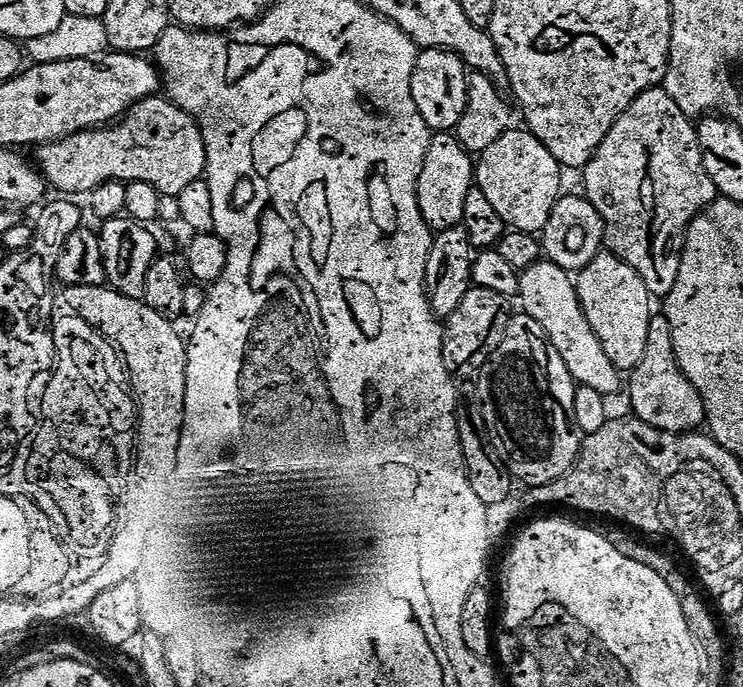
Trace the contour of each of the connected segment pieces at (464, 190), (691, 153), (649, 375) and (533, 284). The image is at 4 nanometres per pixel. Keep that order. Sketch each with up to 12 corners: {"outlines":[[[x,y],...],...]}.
{"outlines":[[[437,132],[416,197],[433,230],[463,225],[474,156]],[[663,87],[582,170],[607,251],[654,298],[718,199],[697,125]],[[653,319],[630,373],[635,419],[695,433],[704,403],[676,361],[672,330]],[[523,269],[518,300],[577,385],[612,398],[622,373],[569,273]]]}

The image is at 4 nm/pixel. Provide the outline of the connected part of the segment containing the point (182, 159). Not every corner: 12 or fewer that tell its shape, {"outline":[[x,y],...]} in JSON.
{"outline":[[160,94],[39,145],[60,194],[111,180],[175,198],[208,166],[196,119]]}

